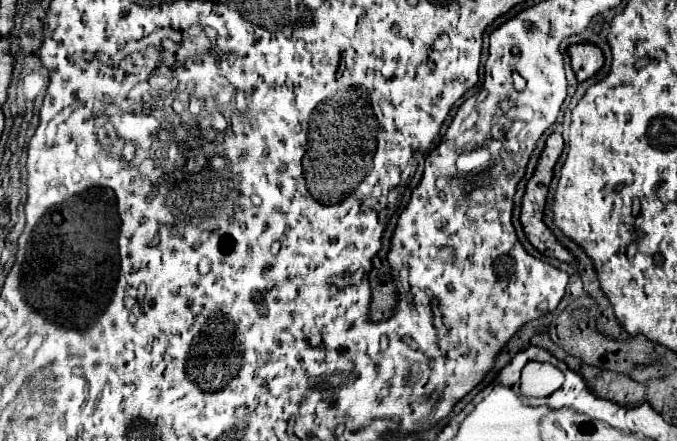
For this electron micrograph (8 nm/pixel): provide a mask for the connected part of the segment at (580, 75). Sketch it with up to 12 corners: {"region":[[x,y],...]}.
{"region":[[573,44],[569,56],[579,82],[595,76],[603,54],[595,44]]}

